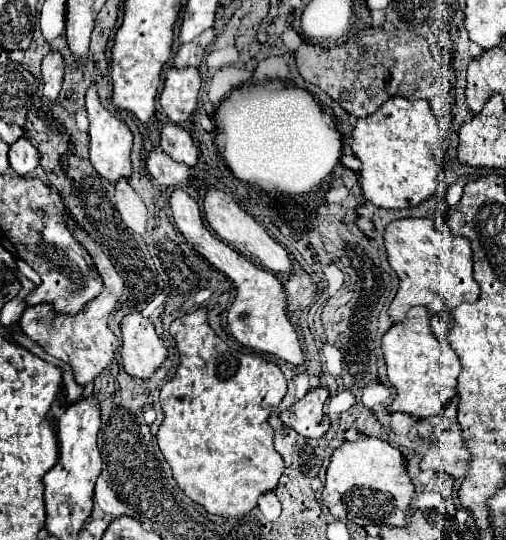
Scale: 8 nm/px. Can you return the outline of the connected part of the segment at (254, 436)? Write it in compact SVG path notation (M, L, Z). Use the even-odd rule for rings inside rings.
M205 309L175 319L169 333L179 351L179 367L175 377L161 389L165 421L157 433L159 449L181 491L205 507L207 513L221 517L247 515L257 505L259 495L273 491L279 485L285 471L283 459L273 447L273 427L267 419L285 397L287 381L277 365L269 365L261 357L231 351L209 327Z

